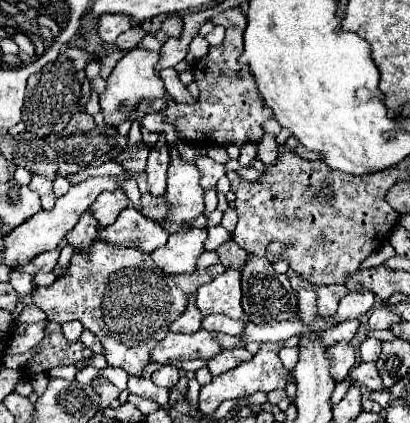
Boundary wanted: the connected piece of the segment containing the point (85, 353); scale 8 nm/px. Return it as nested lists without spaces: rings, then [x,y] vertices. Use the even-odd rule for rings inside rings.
[[[48,323],[46,335],[38,345],[38,355],[30,359],[24,367],[28,375],[34,375],[38,371],[46,373],[52,367],[60,365],[76,365],[82,359],[90,359],[94,353],[82,343],[68,343],[66,337],[62,335],[62,329],[58,323]]]

